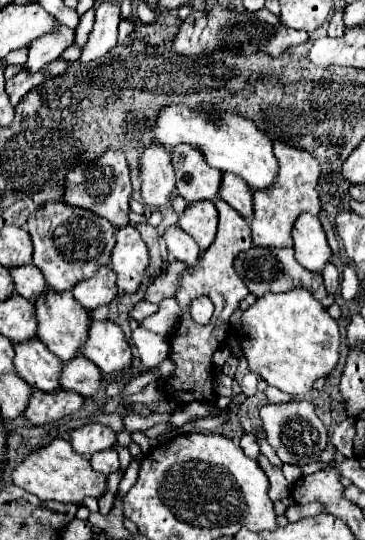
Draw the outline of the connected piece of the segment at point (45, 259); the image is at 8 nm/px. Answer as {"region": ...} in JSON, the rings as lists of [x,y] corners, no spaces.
{"region":[[[48,201],[38,207],[30,215],[26,229],[34,243],[32,263],[42,271],[54,291],[72,291],[74,283],[94,275],[98,267],[108,265],[116,243],[116,229],[108,219],[102,219],[82,207],[72,207],[64,201]]]}

